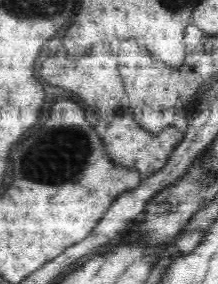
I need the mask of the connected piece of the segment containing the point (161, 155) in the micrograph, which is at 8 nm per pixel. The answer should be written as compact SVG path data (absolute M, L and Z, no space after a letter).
M125 104L115 113L107 123L107 130L103 137L106 153L119 166L133 167L141 173L141 177L150 177L159 170L170 157L171 150L182 141L182 133L176 127L166 126L163 130L151 131L138 124L132 111Z

